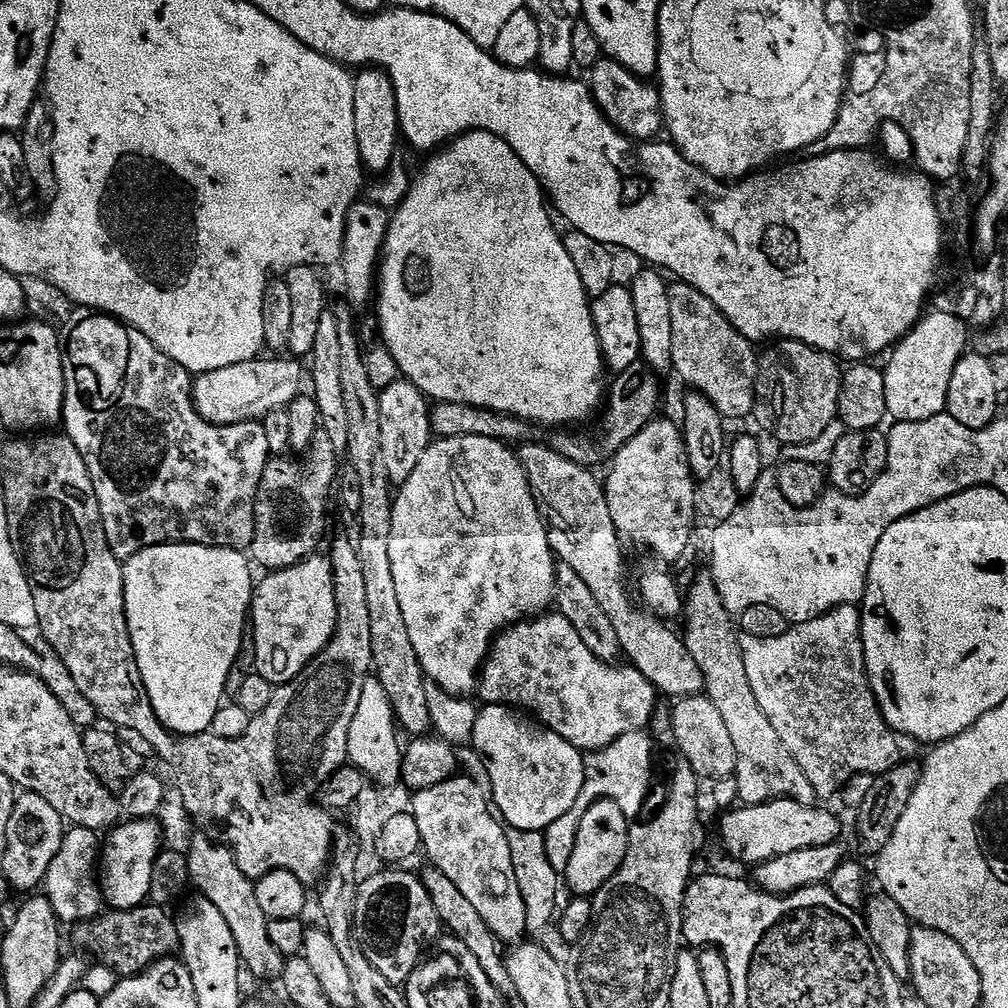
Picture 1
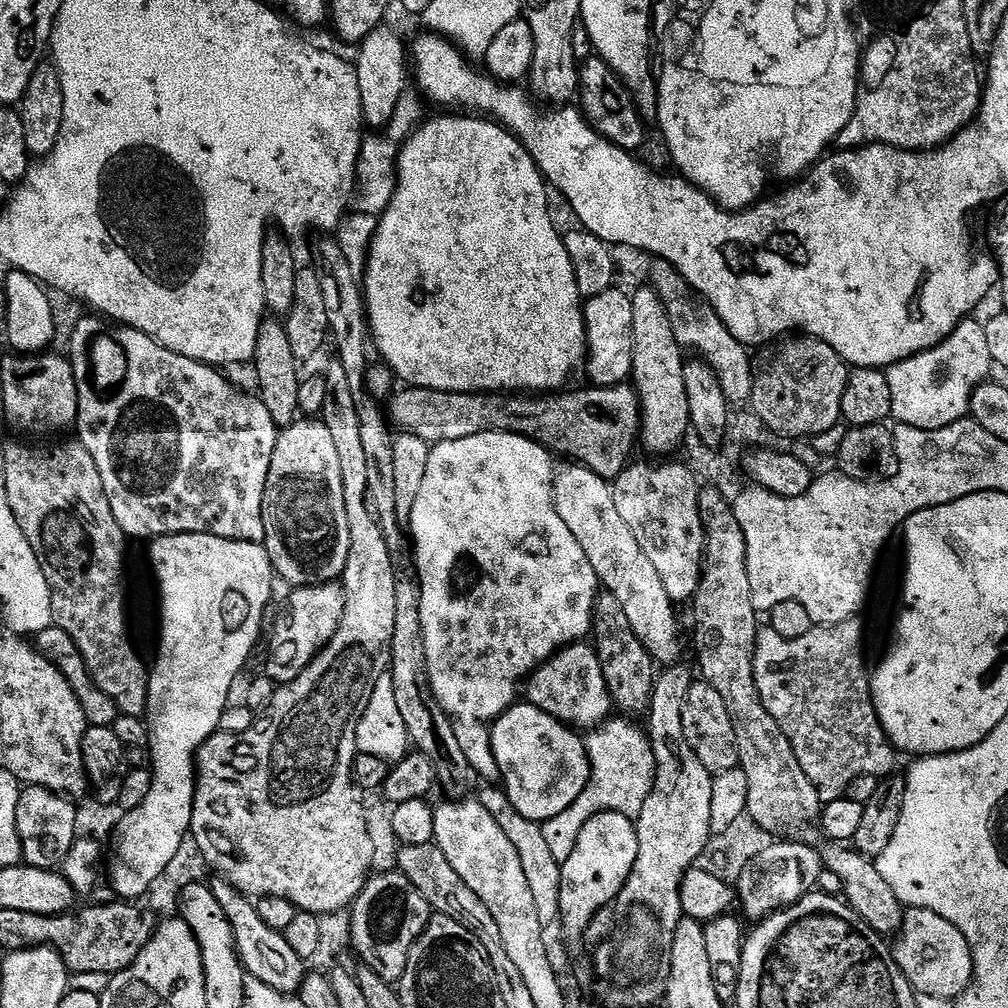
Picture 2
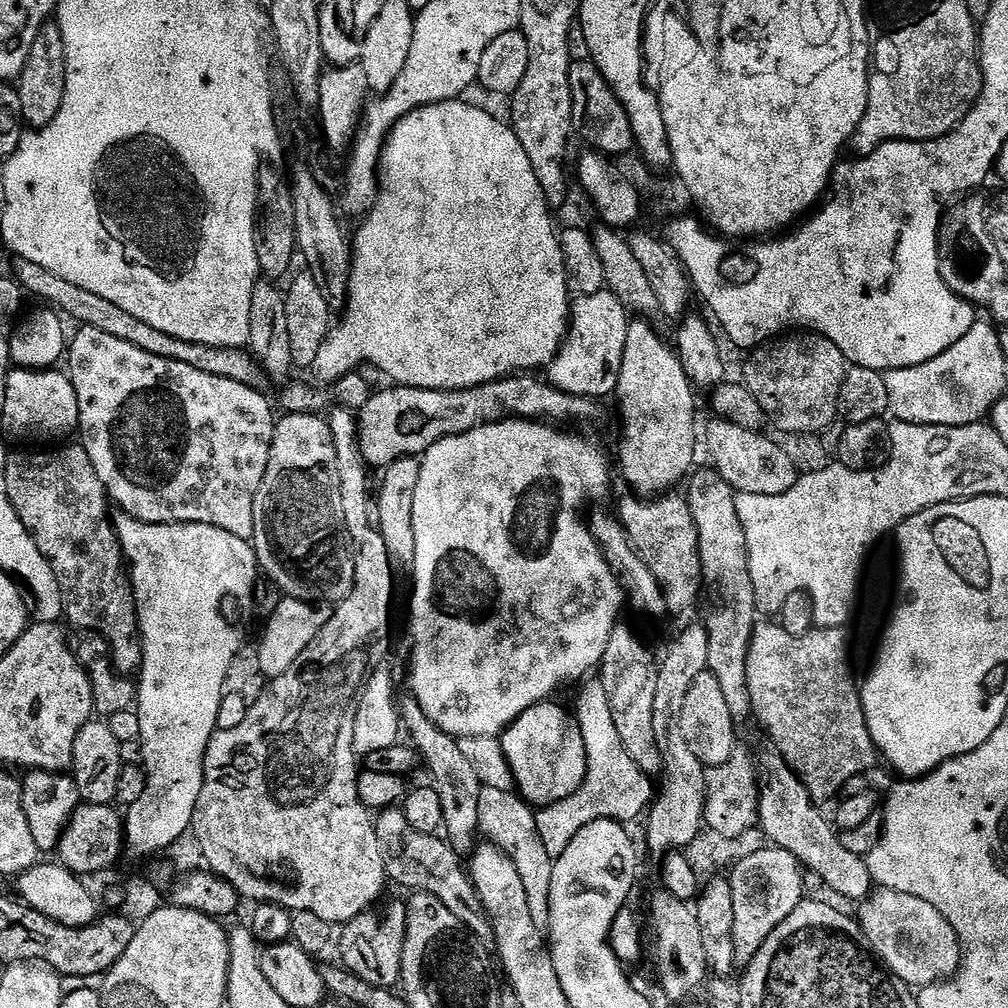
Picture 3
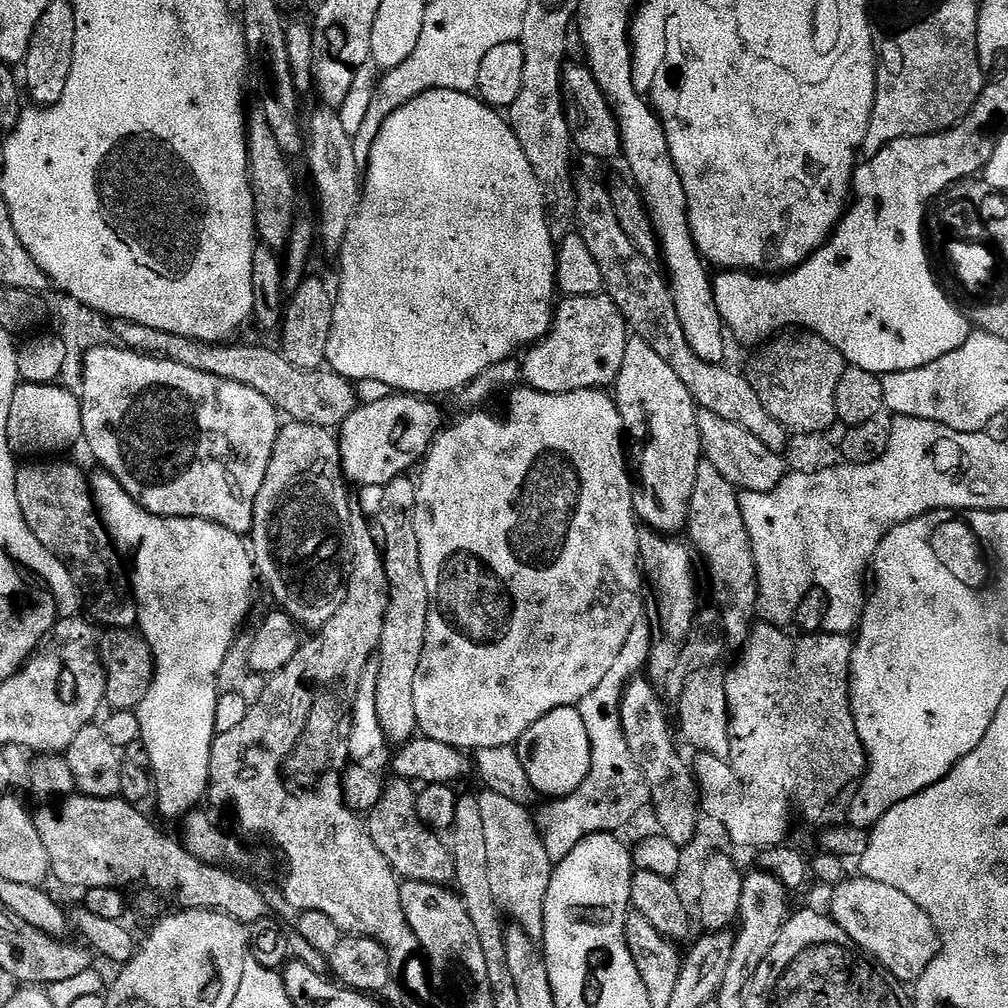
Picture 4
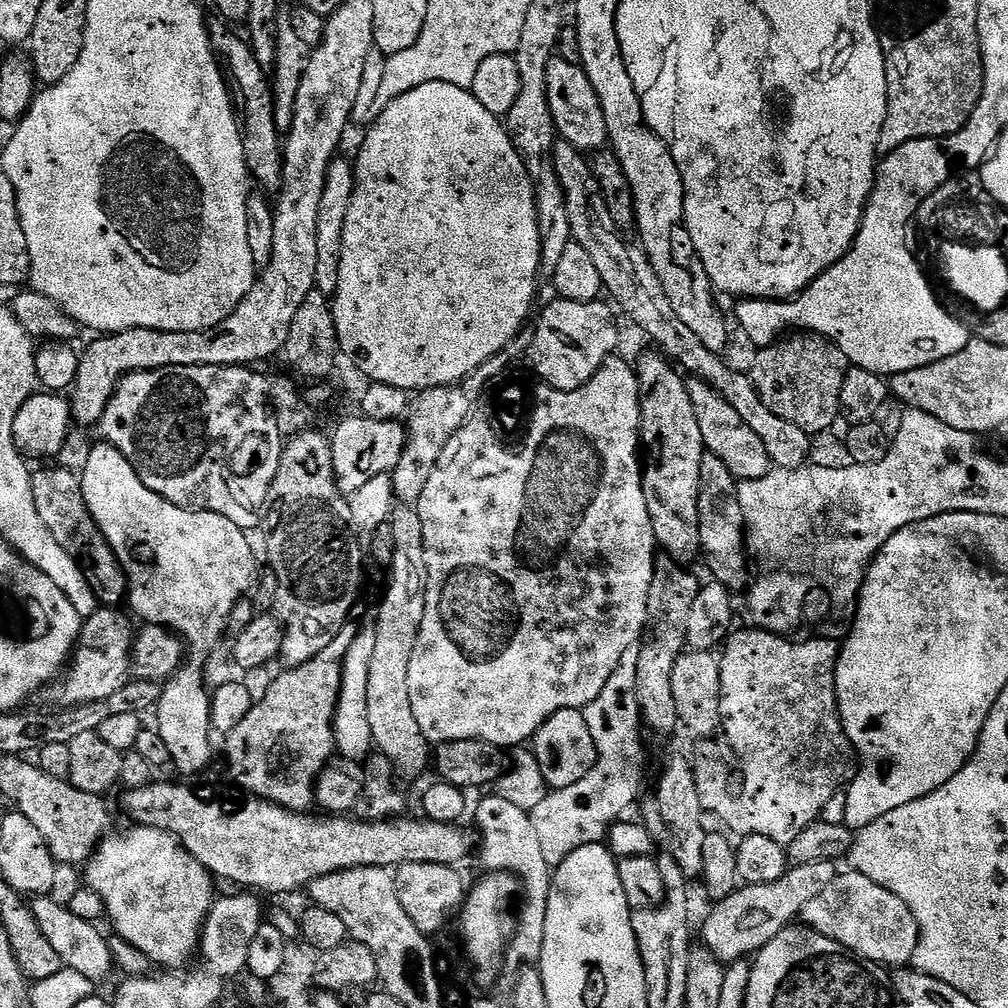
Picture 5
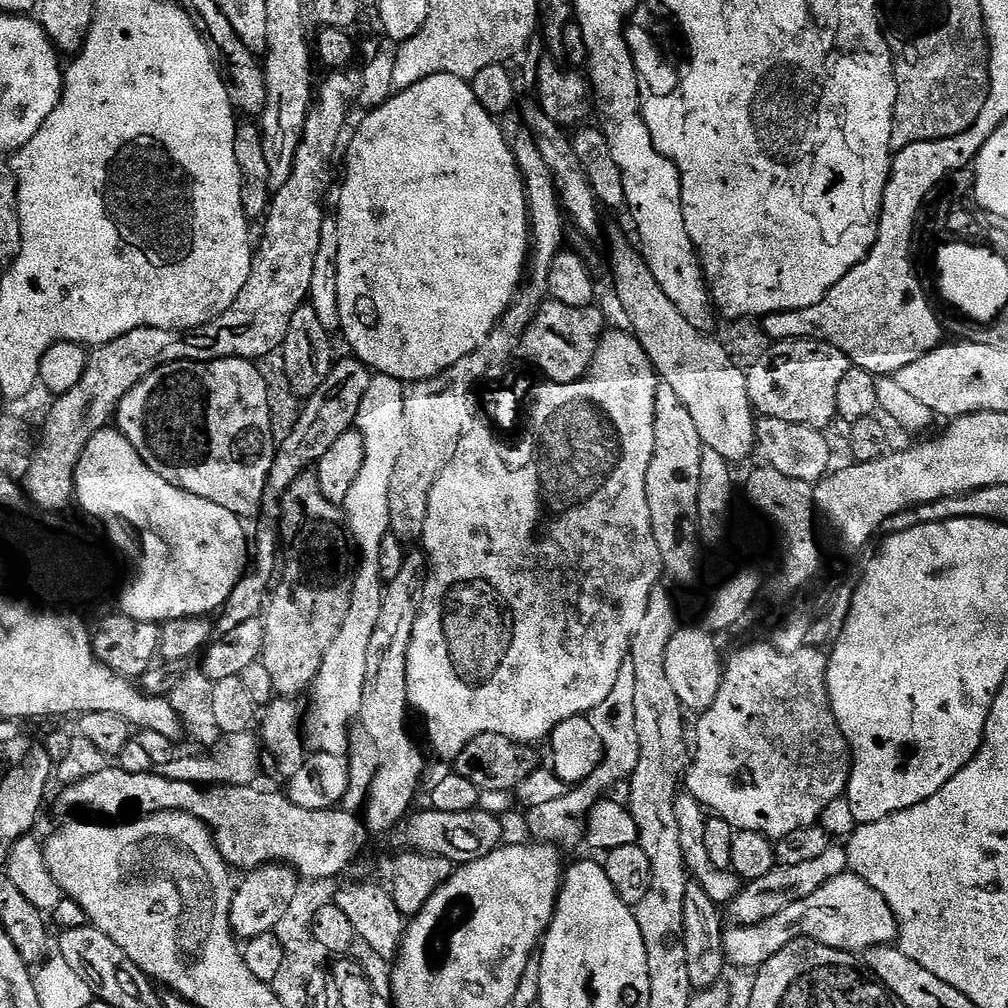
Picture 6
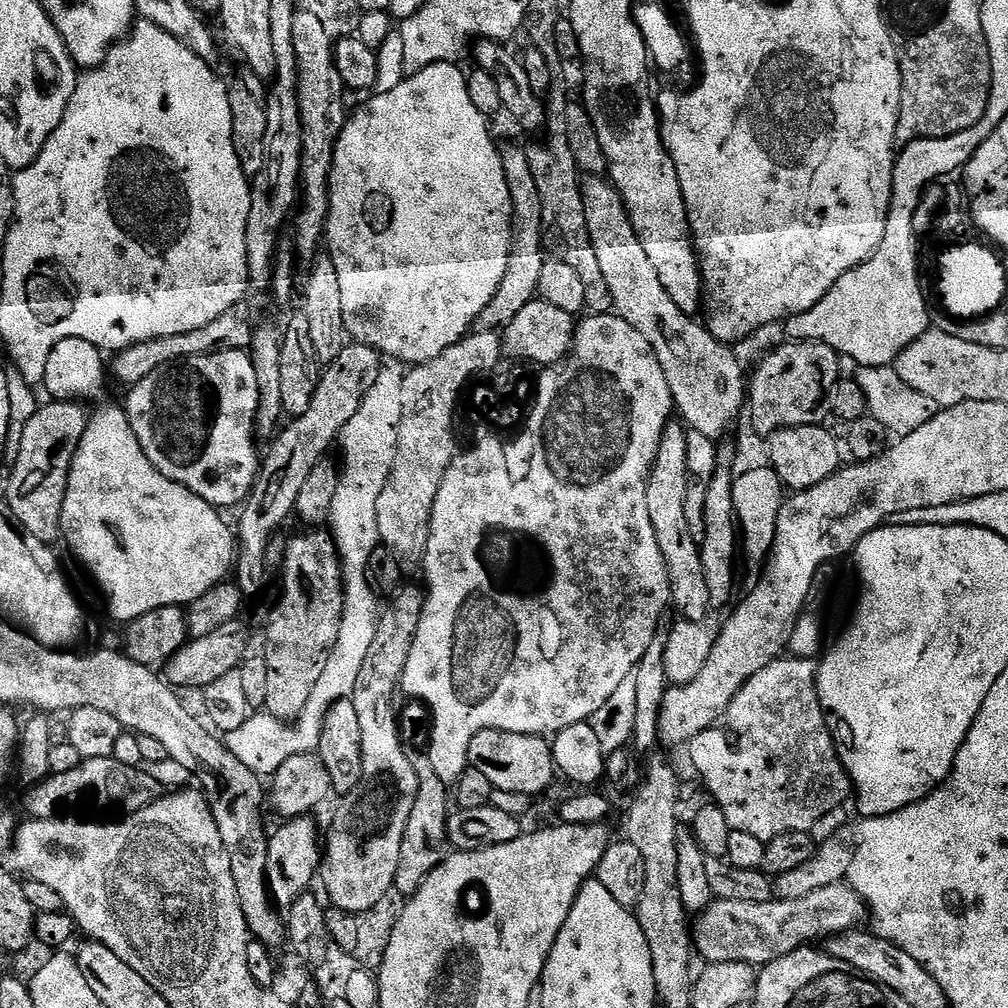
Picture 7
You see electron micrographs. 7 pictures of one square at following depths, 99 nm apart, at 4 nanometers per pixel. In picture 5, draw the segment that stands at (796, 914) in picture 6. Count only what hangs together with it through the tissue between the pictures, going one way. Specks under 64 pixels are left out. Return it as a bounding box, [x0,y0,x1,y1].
[799,871,920,970]

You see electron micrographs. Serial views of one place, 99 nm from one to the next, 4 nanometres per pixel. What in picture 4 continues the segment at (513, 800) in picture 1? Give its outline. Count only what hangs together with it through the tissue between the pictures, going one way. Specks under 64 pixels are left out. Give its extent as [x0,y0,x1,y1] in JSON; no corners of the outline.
[526,707,592,798]

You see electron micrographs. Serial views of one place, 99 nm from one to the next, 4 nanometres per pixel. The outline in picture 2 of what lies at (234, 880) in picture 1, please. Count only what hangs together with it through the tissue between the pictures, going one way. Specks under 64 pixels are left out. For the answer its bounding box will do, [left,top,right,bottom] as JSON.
[210,878,306,993]

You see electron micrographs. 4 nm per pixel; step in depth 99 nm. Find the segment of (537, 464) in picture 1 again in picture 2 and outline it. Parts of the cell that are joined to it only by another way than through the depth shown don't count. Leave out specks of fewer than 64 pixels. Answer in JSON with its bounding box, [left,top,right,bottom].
[552,467,681,666]

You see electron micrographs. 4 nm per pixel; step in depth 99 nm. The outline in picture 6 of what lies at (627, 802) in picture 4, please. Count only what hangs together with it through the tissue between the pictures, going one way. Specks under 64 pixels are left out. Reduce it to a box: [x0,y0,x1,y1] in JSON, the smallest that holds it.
[527,662,638,850]

